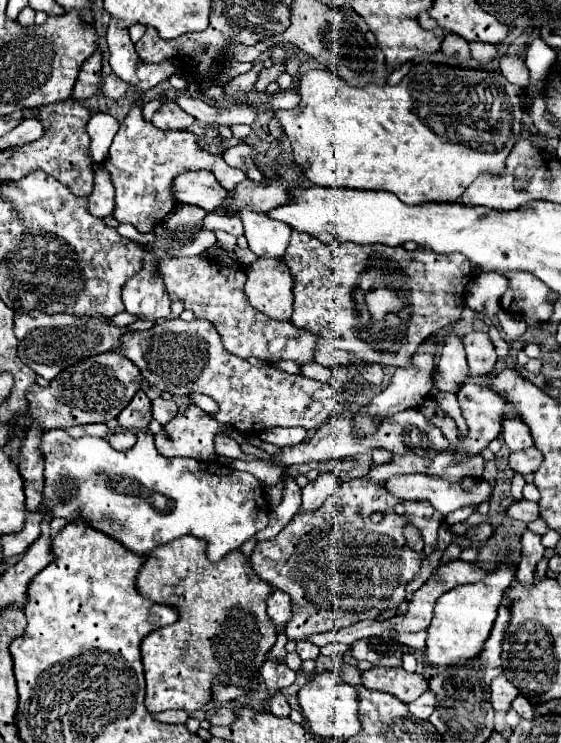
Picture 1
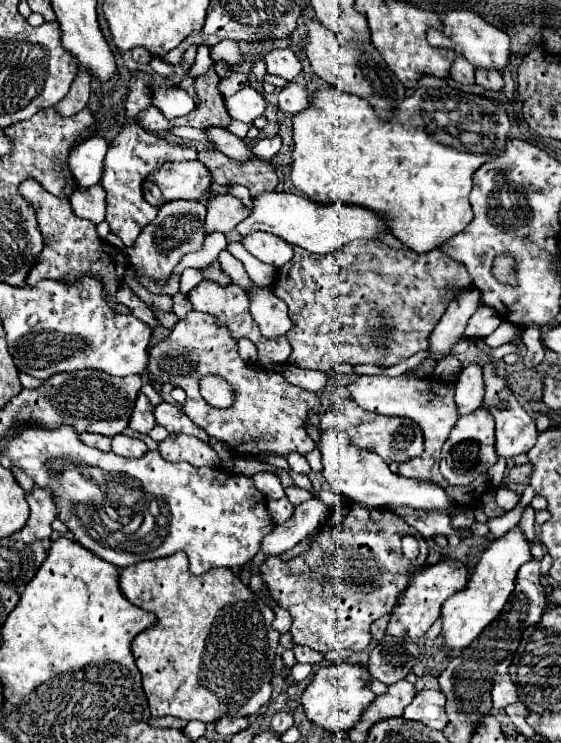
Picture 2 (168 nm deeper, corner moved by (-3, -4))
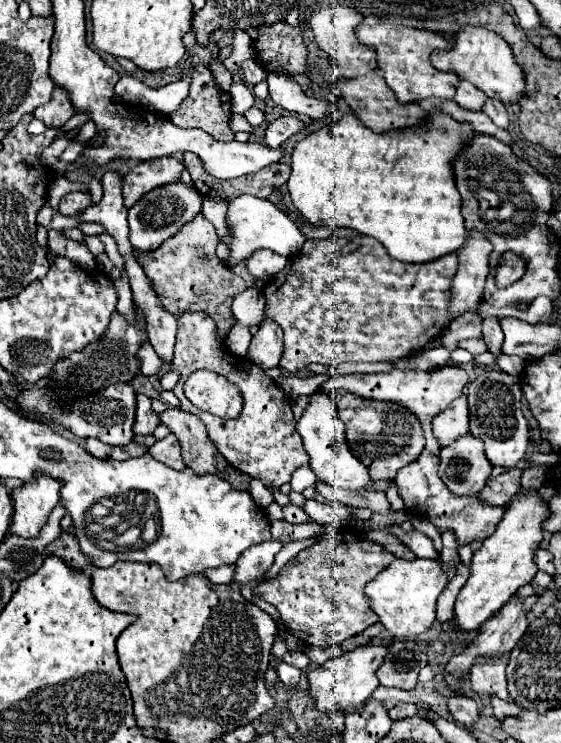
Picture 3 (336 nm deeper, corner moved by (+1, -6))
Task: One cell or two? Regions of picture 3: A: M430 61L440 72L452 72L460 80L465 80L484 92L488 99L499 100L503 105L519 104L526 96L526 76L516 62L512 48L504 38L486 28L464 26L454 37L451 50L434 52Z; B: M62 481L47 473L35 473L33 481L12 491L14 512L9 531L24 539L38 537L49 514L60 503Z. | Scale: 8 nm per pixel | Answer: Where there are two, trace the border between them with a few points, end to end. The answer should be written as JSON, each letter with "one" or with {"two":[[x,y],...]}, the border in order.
{"A":"one","B":"one"}

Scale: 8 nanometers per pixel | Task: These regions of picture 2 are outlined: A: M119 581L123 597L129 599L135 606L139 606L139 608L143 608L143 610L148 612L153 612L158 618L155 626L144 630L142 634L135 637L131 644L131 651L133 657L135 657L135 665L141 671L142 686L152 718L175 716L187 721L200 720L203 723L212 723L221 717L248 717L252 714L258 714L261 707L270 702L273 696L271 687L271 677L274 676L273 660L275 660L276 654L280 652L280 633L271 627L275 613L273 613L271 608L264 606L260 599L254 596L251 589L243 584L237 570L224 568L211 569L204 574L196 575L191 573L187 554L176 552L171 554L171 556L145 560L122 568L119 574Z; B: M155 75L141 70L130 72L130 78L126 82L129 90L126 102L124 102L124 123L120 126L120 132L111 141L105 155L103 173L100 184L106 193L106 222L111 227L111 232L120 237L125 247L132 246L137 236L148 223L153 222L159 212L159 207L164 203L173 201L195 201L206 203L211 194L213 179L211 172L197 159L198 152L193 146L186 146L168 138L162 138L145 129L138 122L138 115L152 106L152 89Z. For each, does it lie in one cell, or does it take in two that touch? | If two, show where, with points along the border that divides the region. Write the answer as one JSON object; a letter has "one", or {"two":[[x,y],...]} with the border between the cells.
{"A":"one","B":{"two":[[195,160],[167,161],[145,180],[143,183],[143,196],[158,207]]}}

